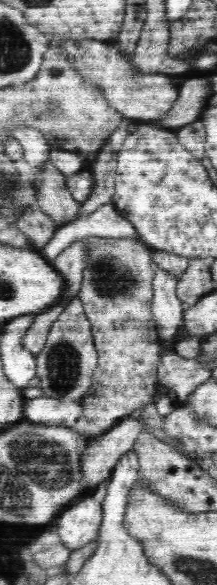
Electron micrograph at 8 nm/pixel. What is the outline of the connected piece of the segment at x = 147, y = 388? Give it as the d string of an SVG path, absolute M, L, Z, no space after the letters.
M87 237L88 261L77 297L84 304L84 311L91 323L92 337L98 365L92 374L91 388L83 398L82 417L76 419L71 427L84 436L102 435L114 427L132 411L140 411L144 424L156 429L163 424L163 416L156 410L153 398L156 395L159 379L157 367L160 363L161 345L156 331L156 322L152 321L151 305L153 302L153 279L151 252L136 238L101 238Z

